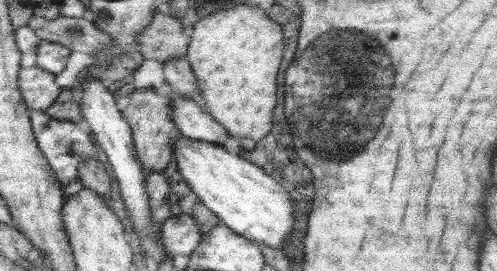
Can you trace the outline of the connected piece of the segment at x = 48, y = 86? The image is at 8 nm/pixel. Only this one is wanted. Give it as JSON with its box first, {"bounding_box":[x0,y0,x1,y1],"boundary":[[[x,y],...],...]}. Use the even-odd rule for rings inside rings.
{"bounding_box":[17,65,60,111],"boundary":[[[35,65],[18,70],[17,84],[24,105],[37,111],[49,107],[60,89],[55,84],[53,74]]]}

